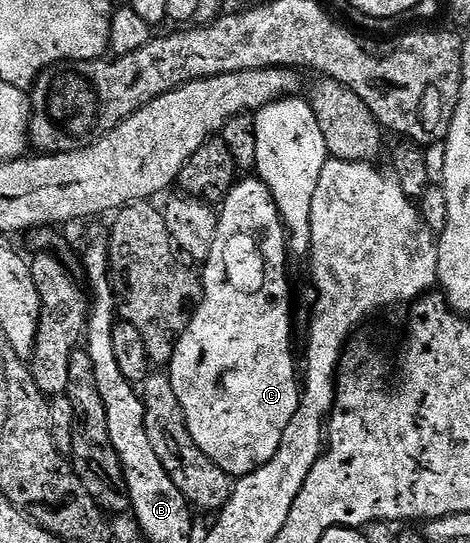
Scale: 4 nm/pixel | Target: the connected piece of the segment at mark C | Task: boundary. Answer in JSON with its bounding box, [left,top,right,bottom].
[167,178,301,478]

